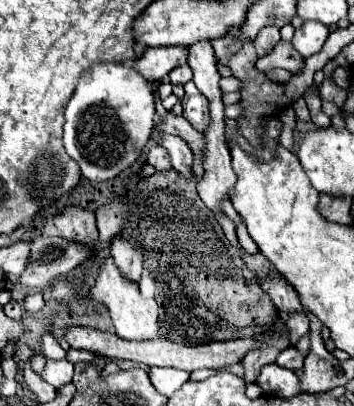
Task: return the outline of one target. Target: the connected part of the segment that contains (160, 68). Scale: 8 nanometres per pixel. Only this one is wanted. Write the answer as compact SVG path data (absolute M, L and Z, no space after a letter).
M148 47L146 53L136 61L136 69L150 81L166 77L172 69L184 65L188 59L188 47Z

